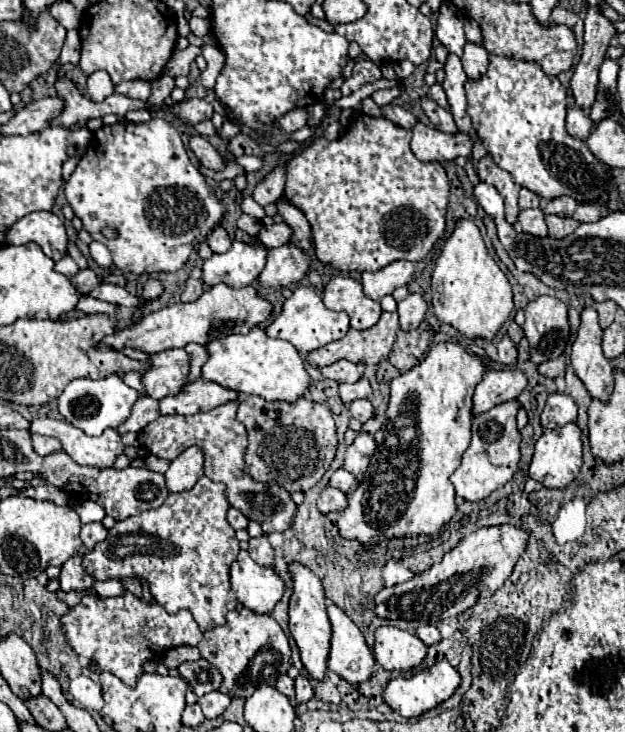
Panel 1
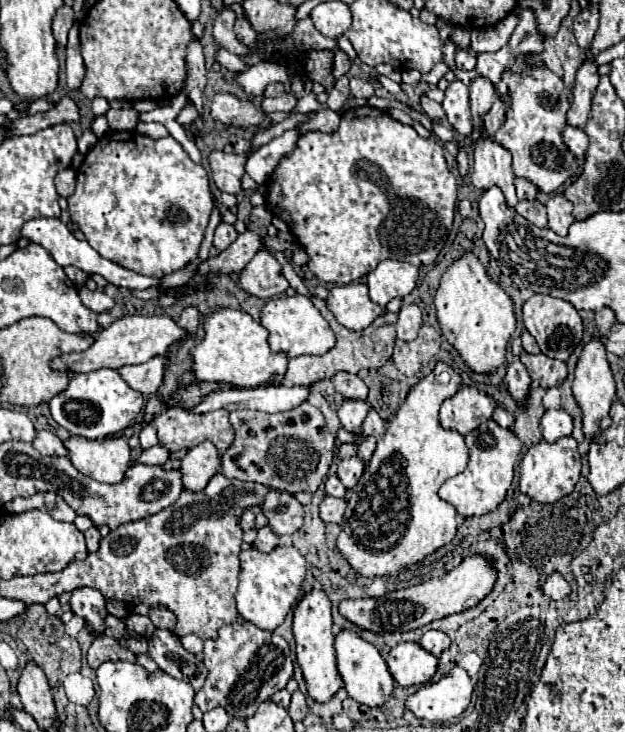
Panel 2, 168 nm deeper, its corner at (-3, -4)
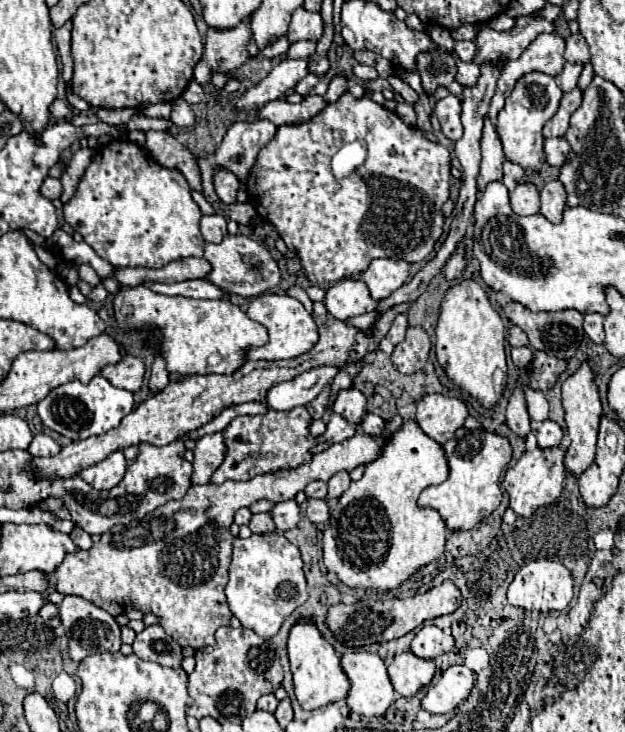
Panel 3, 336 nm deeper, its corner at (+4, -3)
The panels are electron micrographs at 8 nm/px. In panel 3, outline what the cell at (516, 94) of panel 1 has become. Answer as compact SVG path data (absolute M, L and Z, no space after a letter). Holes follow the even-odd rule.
M530 72L516 82L512 94L506 98L506 106L498 112L496 120L496 132L502 140L506 160L520 164L524 170L530 168L532 172L540 172L540 166L544 162L542 128L556 114L560 100L562 100L562 90L554 76L542 72Z

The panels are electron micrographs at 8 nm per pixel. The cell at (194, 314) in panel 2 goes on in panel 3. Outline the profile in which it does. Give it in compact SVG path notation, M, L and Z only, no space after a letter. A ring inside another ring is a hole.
M156 356L152 368L150 368L150 392L158 392L162 390L166 384L170 382L170 374L166 370L166 360L164 356Z

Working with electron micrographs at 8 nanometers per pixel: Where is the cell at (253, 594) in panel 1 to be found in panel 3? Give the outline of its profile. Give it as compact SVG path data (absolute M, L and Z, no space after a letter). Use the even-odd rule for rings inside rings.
M282 532L264 536L252 534L246 540L234 538L226 598L232 614L242 626L254 630L262 638L272 638L280 630L284 618L308 598L300 550L288 542Z

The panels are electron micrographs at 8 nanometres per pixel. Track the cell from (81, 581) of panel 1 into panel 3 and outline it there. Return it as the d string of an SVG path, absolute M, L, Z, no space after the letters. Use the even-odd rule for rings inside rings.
M64 596L60 608L60 620L68 634L70 644L70 658L80 662L90 654L98 652L118 652L120 650L120 626L106 610L98 608L96 604L88 602L82 596Z

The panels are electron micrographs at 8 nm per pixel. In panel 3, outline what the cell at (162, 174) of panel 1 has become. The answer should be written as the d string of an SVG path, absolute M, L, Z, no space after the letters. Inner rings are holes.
M112 140L104 144L86 168L74 196L64 204L64 220L84 238L92 250L116 268L164 268L166 264L190 256L202 256L204 238L200 234L202 212L192 200L192 190L182 172L164 168L132 140Z

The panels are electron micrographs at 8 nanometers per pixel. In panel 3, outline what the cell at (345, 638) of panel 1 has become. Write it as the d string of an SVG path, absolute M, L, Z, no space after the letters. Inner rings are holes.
M356 650L356 652L346 652L340 656L340 666L344 674L350 680L350 692L346 696L346 704L352 712L362 714L362 716L380 716L388 710L388 706L394 702L394 688L390 684L386 666L378 654Z

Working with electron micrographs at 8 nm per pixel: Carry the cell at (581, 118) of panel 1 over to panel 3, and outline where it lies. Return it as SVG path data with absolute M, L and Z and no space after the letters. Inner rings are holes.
M548 138L544 142L544 150L546 150L546 162L550 166L562 166L572 148L566 138Z

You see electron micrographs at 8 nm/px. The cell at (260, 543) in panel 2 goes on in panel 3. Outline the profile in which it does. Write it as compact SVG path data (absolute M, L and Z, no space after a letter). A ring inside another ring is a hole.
M254 514L248 526L250 526L250 530L252 530L254 534L270 534L270 532L276 530L270 514Z

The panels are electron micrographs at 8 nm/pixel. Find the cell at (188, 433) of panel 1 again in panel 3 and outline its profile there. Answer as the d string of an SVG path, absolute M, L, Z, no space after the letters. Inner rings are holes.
M286 500L286 502L278 502L272 512L270 512L276 530L278 532L286 532L290 528L296 528L298 520L300 520L300 508L296 504L296 500Z

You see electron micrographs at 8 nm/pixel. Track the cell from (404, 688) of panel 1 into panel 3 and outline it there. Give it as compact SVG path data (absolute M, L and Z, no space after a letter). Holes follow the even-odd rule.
M450 666L438 684L430 686L422 698L422 708L430 714L452 712L464 698L468 698L474 686L474 672L466 666Z

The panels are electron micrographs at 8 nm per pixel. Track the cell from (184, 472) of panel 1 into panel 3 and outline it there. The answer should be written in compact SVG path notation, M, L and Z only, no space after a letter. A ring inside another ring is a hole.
M210 434L196 440L194 446L194 470L192 470L192 484L208 484L212 472L222 464L224 458L224 442L222 434Z

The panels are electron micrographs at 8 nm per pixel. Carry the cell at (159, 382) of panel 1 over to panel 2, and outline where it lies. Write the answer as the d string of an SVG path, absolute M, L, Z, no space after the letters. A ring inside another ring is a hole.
M153 357L141 365L119 367L117 371L125 379L125 383L129 383L129 387L149 397L157 393L159 385L163 383L163 357Z

